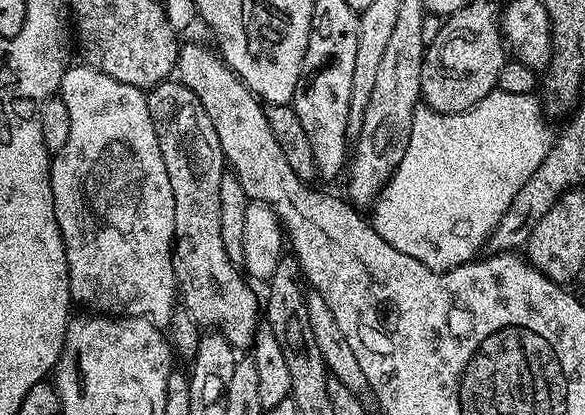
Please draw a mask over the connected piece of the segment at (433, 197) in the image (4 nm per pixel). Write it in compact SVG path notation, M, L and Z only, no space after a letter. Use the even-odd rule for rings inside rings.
M501 90L489 92L480 102L476 102L476 106L463 112L444 114L425 106L415 108L412 114L412 134L408 138L404 156L400 158L396 170L391 174L390 182L383 186L382 193L378 195L378 199L372 205L372 211L374 211L372 223L376 234L380 234L380 238L384 238L384 242L388 242L388 246L396 246L396 250L400 250L400 254L408 254L408 258L416 258L416 262L424 262L424 266L437 272L447 272L458 264L467 264L469 260L475 259L483 251L481 248L484 248L489 241L490 235L494 233L500 220L504 218L508 206L512 206L512 198L516 198L520 186L524 186L524 182L528 182L528 178L532 178L532 174L536 174L540 162L544 162L551 144L556 139L555 133L553 131L550 133L545 118L547 119L537 95L506 93Z

